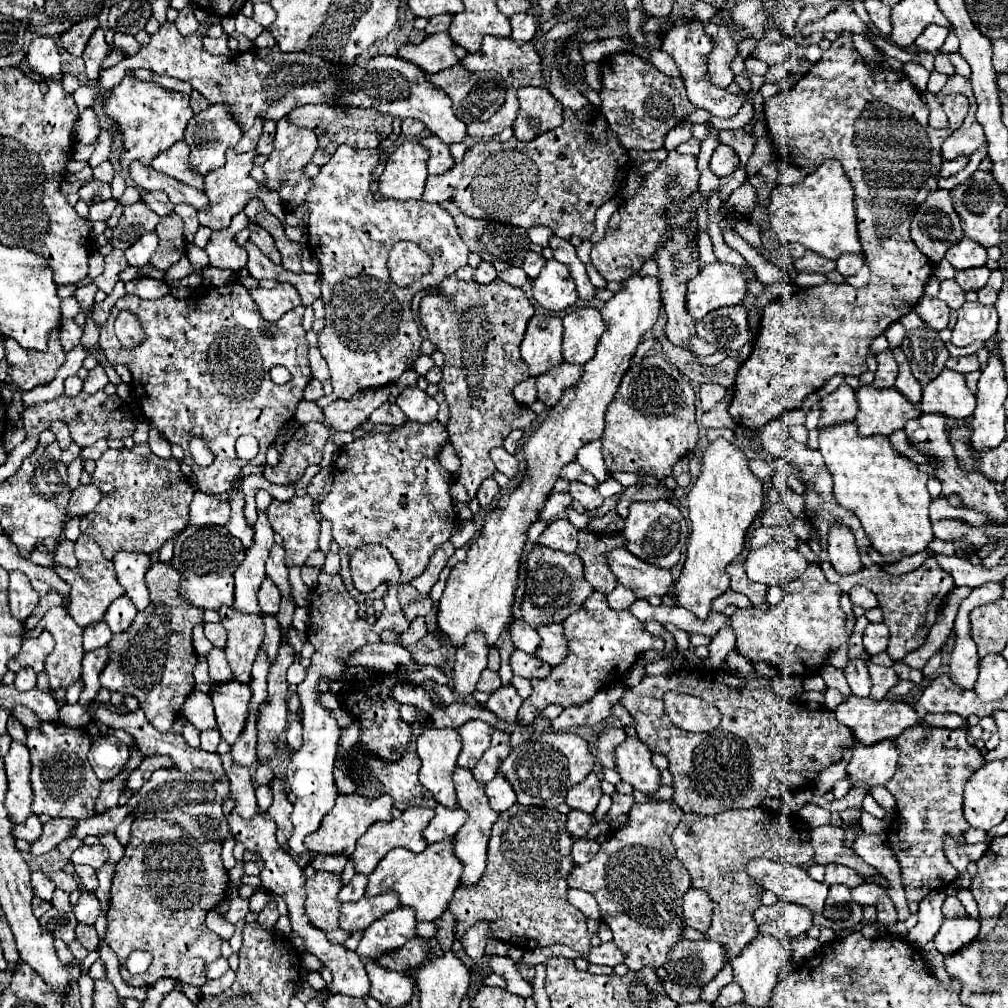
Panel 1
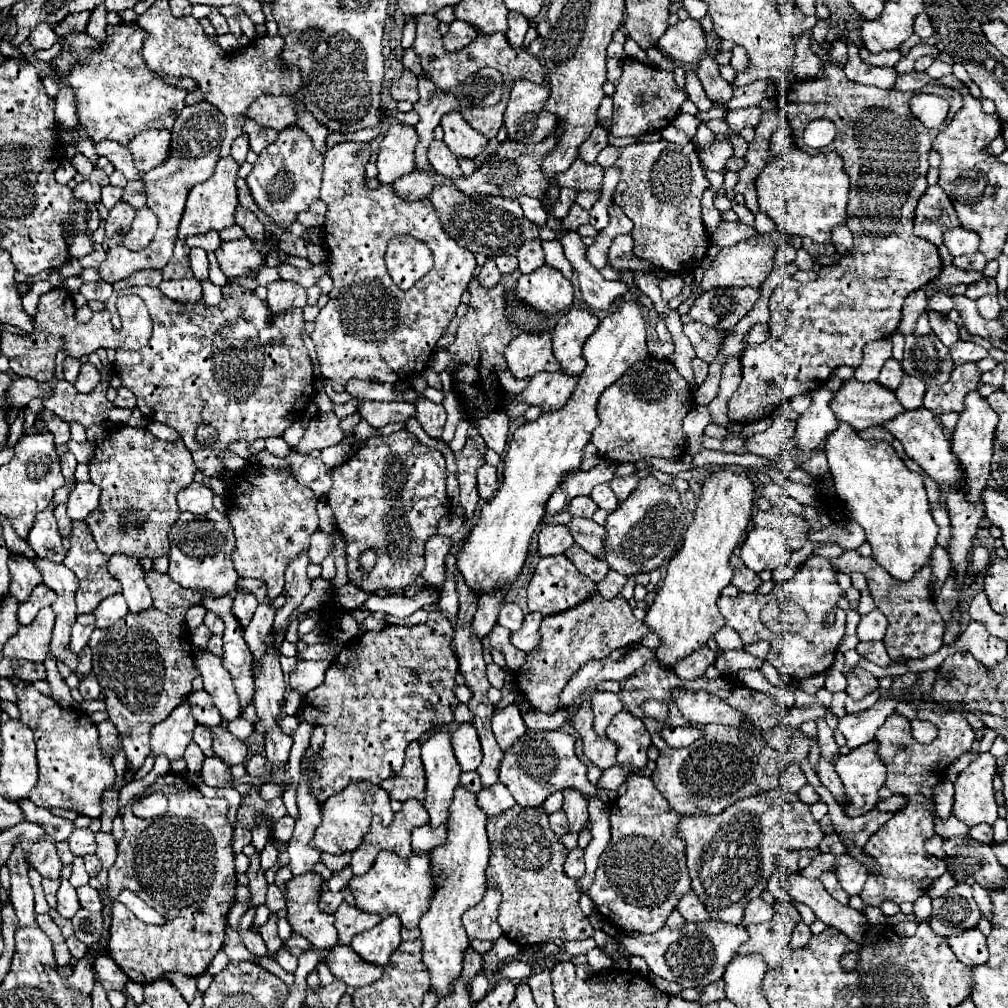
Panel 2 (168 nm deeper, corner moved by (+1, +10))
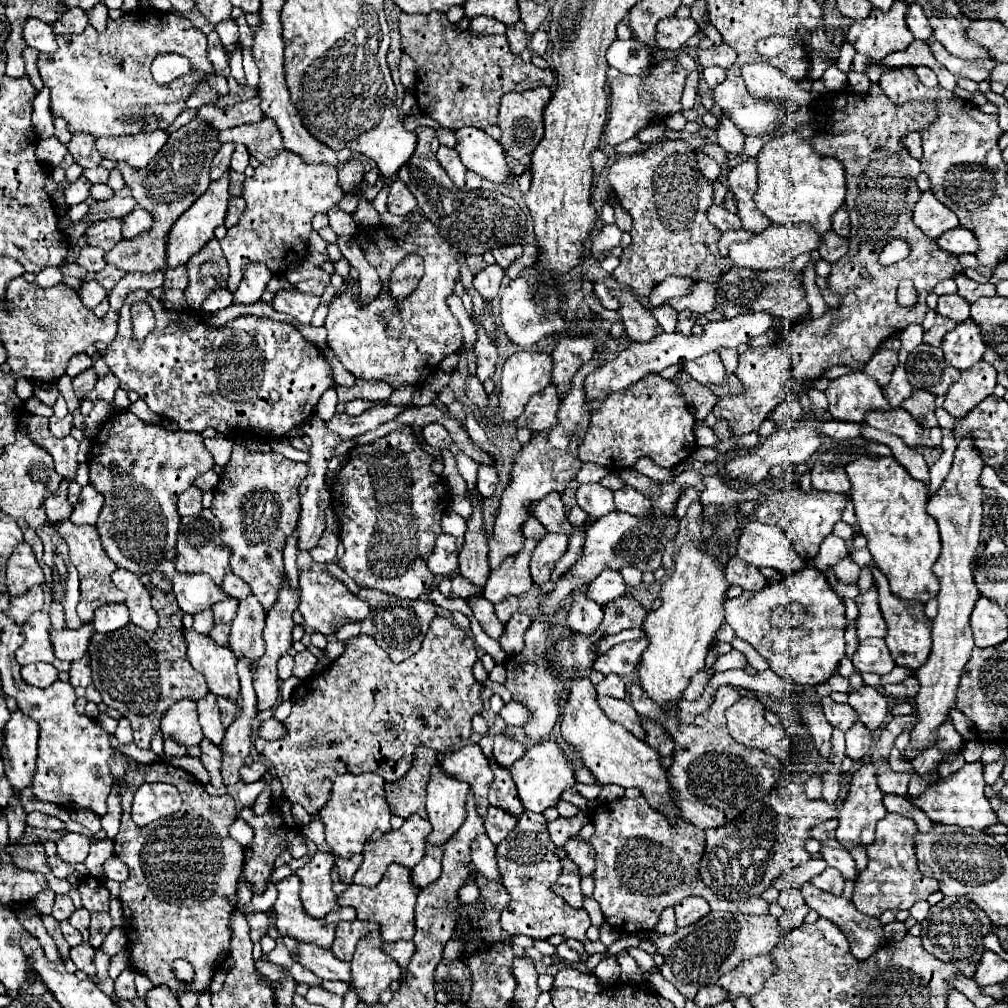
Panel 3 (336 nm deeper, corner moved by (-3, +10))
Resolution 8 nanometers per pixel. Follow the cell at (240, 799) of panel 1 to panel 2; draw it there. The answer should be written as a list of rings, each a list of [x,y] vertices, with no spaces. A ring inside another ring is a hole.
[[[225,724],[219,726],[207,726],[211,736],[213,736],[213,750],[215,756],[219,756],[223,762],[229,766],[243,764],[247,760],[247,746],[243,740],[233,736]]]

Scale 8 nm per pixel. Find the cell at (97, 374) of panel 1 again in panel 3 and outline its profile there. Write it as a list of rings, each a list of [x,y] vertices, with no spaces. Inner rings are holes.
[[[87,368],[79,376],[75,376],[73,378],[73,390],[75,390],[77,398],[85,398],[87,392],[91,392],[95,388],[95,382],[97,382],[95,368]]]

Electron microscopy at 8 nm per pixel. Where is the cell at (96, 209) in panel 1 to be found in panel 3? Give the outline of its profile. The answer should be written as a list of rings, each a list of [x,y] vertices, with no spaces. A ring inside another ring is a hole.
[[[83,176],[79,180],[75,180],[67,190],[65,190],[65,206],[77,206],[81,202],[85,202],[89,198],[89,190],[91,190],[91,182],[83,180]]]

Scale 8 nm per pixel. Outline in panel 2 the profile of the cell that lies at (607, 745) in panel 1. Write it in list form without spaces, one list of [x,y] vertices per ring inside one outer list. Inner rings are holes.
[[[597,692],[591,696],[593,702],[593,714],[595,714],[595,730],[603,736],[607,722],[611,722],[611,716],[623,708],[623,702],[613,692]]]

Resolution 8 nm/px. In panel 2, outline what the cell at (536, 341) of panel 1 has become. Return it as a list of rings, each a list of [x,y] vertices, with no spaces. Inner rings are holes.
[[[525,332],[507,346],[507,366],[513,378],[533,378],[537,372],[557,372],[559,362],[551,352],[551,334]]]

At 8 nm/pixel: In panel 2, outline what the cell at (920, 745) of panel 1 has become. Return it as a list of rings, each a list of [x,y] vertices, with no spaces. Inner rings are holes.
[[[917,708],[917,720],[929,720],[937,726],[937,738],[929,744],[921,744],[911,736],[911,720],[899,714],[887,716],[885,724],[875,734],[875,742],[879,744],[877,756],[887,766],[887,780],[885,786],[893,794],[903,794],[909,804],[899,810],[889,822],[885,822],[863,846],[863,852],[875,860],[875,868],[869,872],[869,878],[861,890],[861,900],[865,906],[881,906],[881,902],[889,900],[895,904],[915,902],[923,896],[933,880],[937,880],[945,870],[947,864],[935,856],[925,856],[923,844],[927,838],[935,834],[933,830],[933,788],[945,776],[945,768],[953,764],[961,754],[965,754],[971,744],[975,742],[975,734],[969,722],[957,714],[933,714],[929,708]]]

